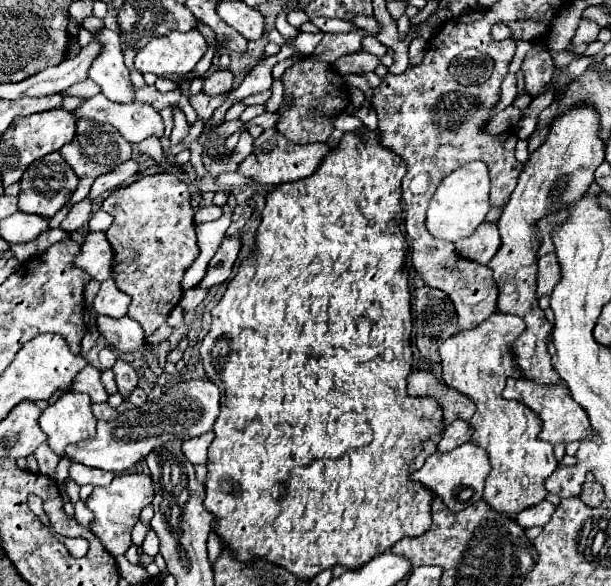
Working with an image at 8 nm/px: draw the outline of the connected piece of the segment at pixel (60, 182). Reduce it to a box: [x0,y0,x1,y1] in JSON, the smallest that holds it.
[19,153,77,217]

